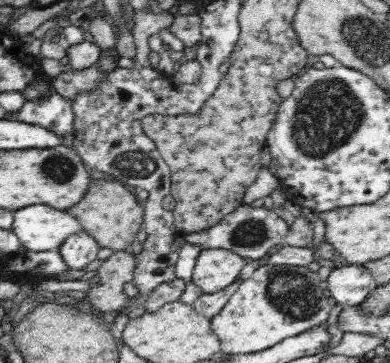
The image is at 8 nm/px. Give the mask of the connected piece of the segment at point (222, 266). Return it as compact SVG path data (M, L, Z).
M203 249L197 257L192 282L205 295L213 295L235 282L245 264L243 257L230 250Z

